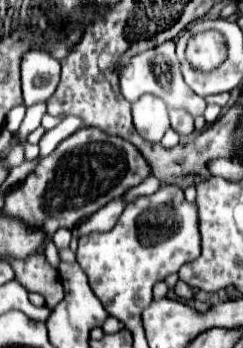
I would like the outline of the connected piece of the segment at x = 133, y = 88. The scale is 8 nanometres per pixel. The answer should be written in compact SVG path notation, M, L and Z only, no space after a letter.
M172 40L134 56L120 72L120 90L122 90L122 96L128 102L136 102L142 94L156 94L170 108L182 108L182 110L190 112L192 116L202 116L204 110L206 110L206 100L196 96L184 84L184 78L182 78L182 72L180 72L180 62L176 58L176 46L174 46Z

